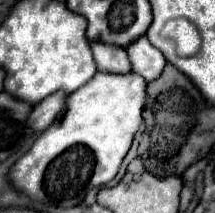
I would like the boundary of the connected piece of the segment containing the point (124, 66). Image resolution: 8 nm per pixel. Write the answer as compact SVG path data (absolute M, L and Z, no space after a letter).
M93 41L91 49L93 49L99 71L109 71L109 73L129 73L131 71L131 63L129 63L125 47Z

